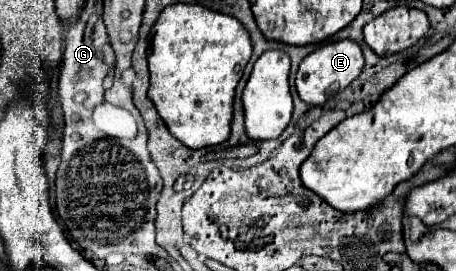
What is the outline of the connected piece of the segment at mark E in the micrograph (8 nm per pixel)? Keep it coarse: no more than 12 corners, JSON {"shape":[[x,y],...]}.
{"shape":[[353,40],[329,42],[303,58],[295,88],[321,106],[331,84],[347,88],[363,70]]}

